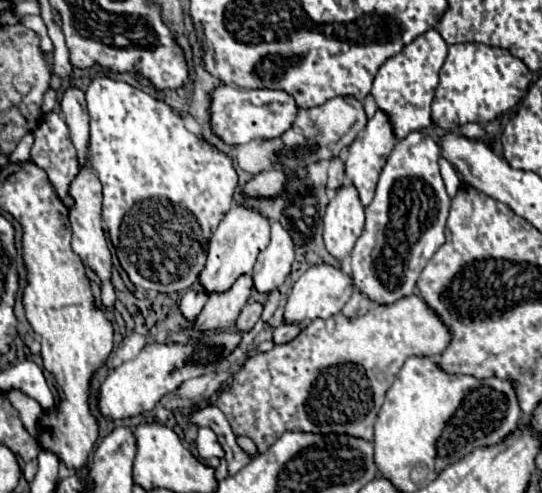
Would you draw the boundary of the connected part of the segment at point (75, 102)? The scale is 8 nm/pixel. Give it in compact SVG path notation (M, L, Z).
M68 86L62 92L60 100L62 116L70 128L70 138L78 150L80 164L86 162L86 144L88 144L88 110L86 110L86 98L84 92L78 86Z

